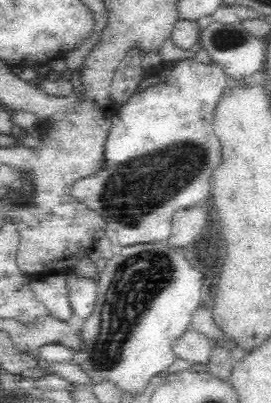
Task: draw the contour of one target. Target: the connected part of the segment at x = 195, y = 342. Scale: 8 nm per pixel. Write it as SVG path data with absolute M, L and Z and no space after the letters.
M191 329L179 337L173 345L173 355L177 359L183 359L187 363L193 365L209 365L211 361L211 355L213 355L213 343L199 335L199 333L193 333Z

